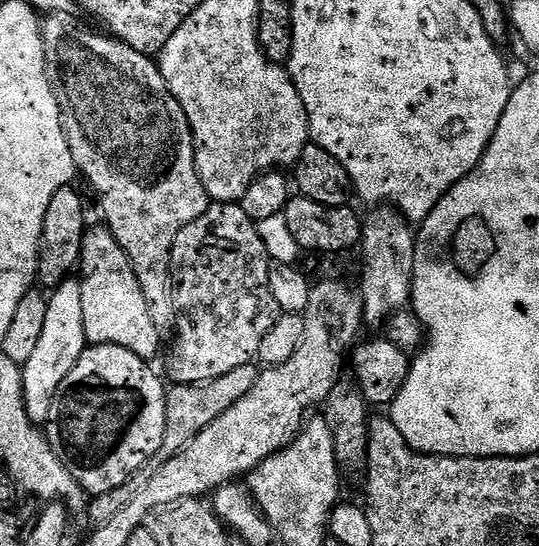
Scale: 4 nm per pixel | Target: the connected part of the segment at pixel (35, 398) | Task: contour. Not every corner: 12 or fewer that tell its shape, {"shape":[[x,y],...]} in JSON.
{"shape":[[81,283],[48,295],[43,332],[21,367],[29,419],[44,427],[87,345]]}

